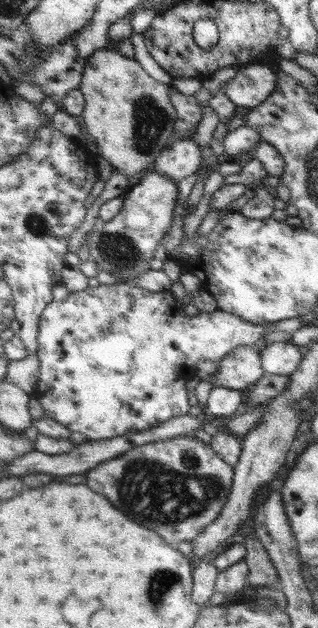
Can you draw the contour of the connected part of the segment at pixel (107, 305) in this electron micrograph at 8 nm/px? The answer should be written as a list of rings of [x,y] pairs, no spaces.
[[[116,281],[110,285],[87,287],[84,291],[70,293],[63,301],[53,301],[42,314],[40,350],[36,354],[40,361],[38,401],[46,417],[80,432],[88,442],[146,431],[176,417],[189,415],[192,408],[186,384],[191,379],[188,375],[190,367],[196,367],[202,360],[219,362],[244,345],[254,347],[254,343],[270,331],[283,331],[291,335],[302,326],[297,317],[254,325],[238,314],[220,309],[210,314],[201,310],[197,315],[186,315],[184,305],[170,290],[148,291],[133,283]]]

